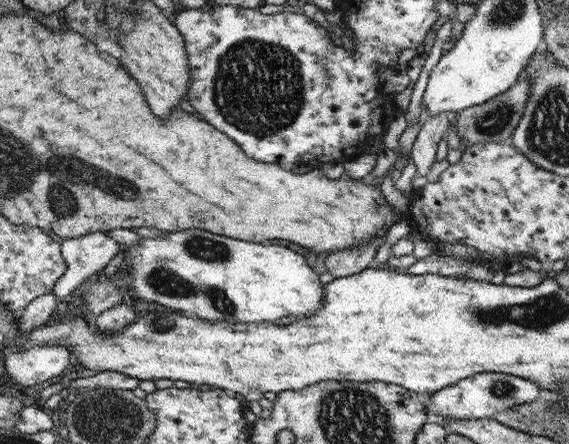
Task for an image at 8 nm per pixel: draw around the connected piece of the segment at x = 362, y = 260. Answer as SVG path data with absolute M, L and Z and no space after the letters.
M376 242L370 244L362 244L362 246L354 246L348 250L338 250L332 252L330 256L326 256L324 264L328 274L332 274L332 278L346 278L352 274L358 274L362 270L366 270L368 266L372 266L372 258L378 252Z

